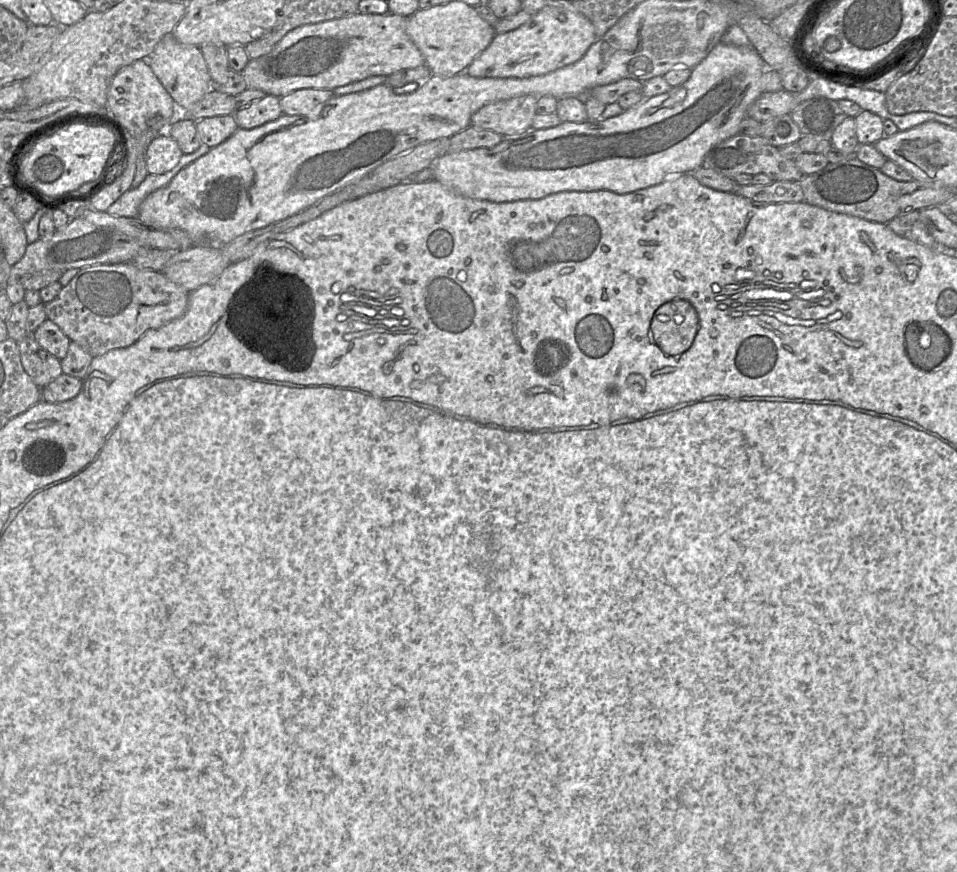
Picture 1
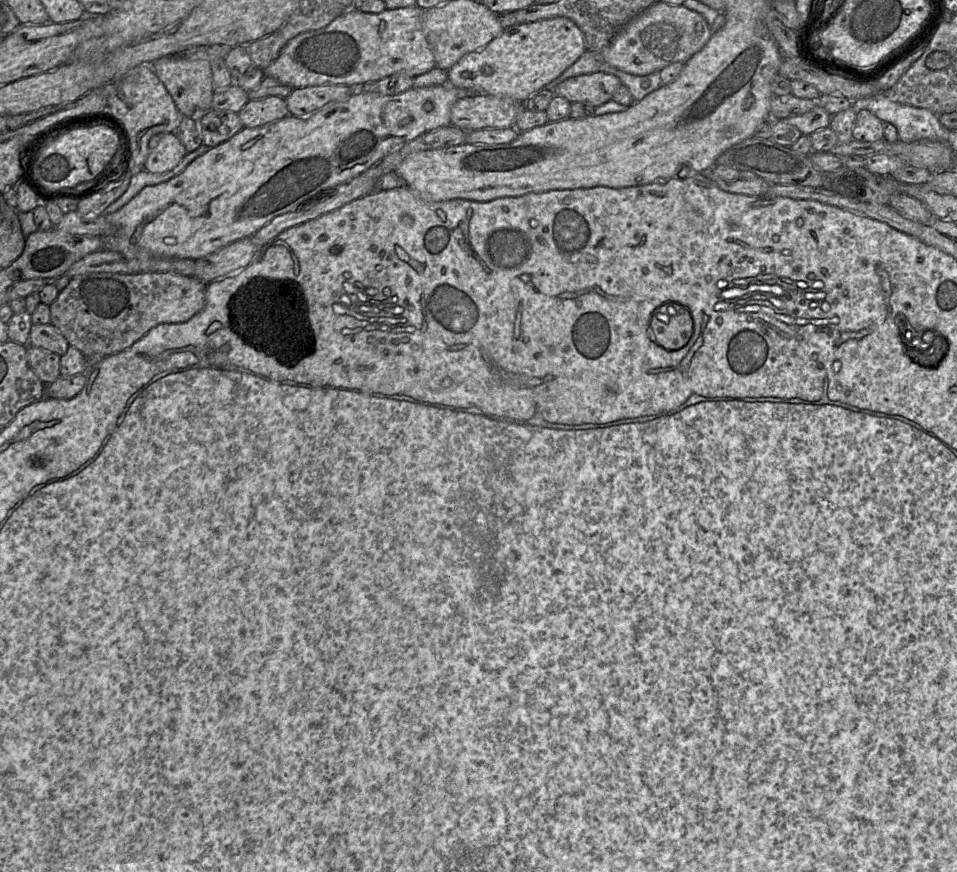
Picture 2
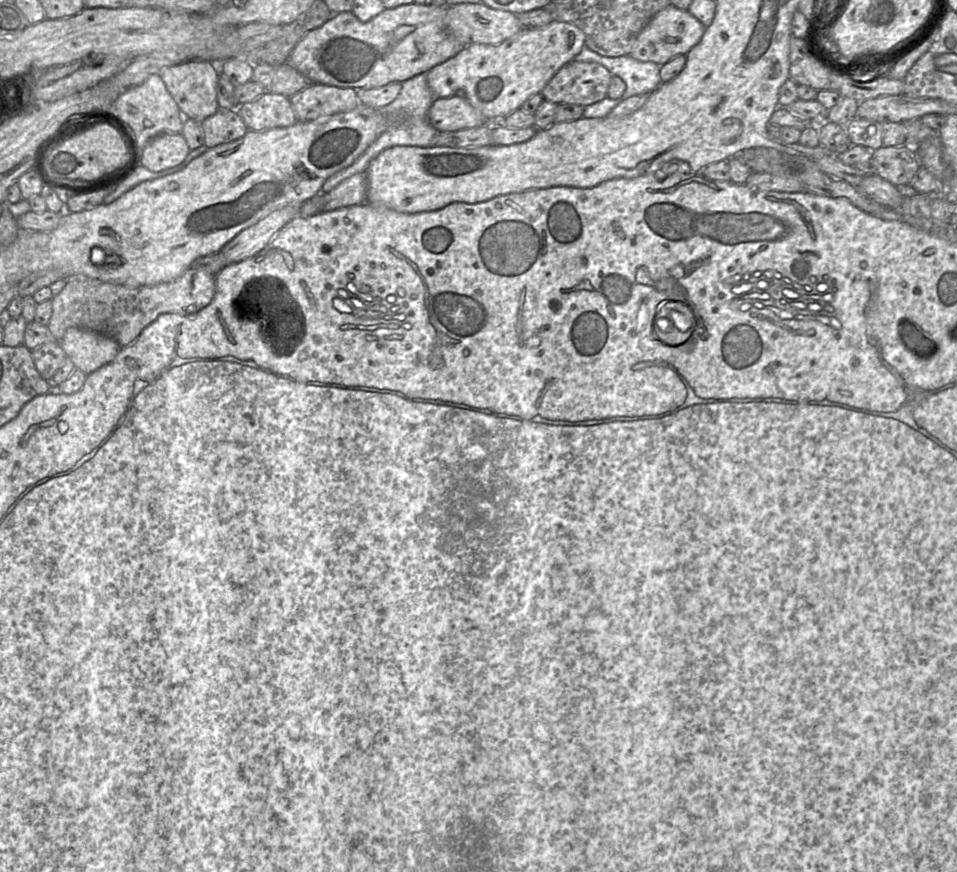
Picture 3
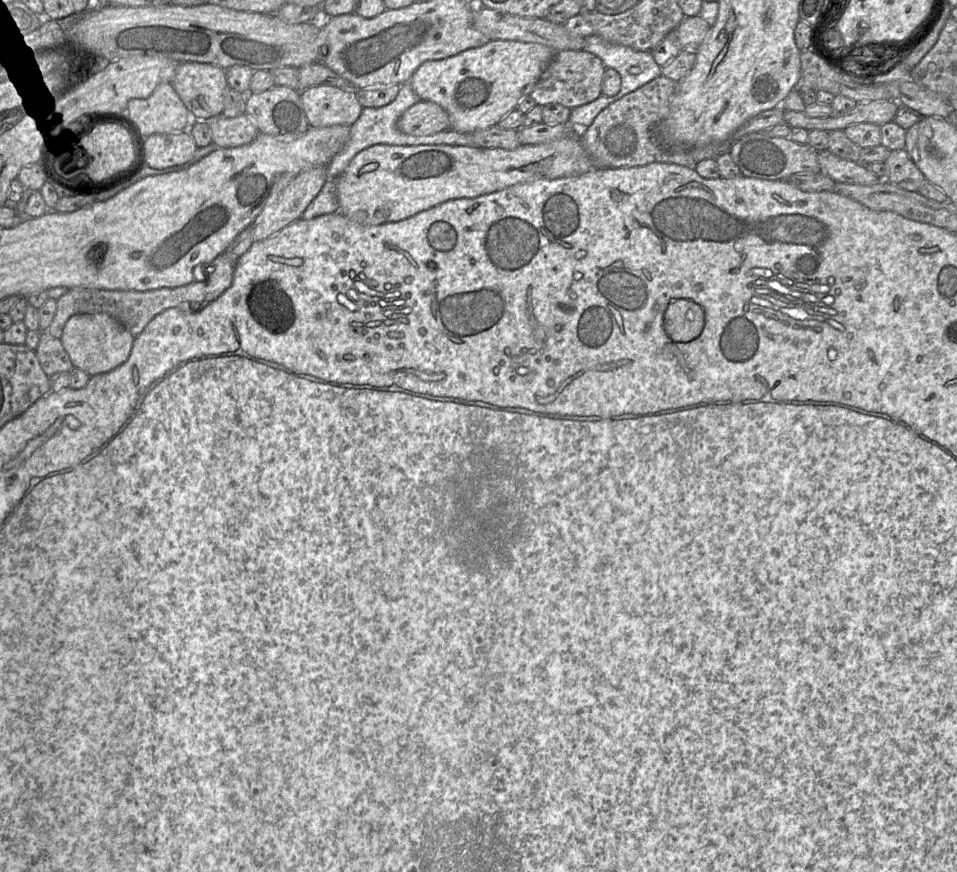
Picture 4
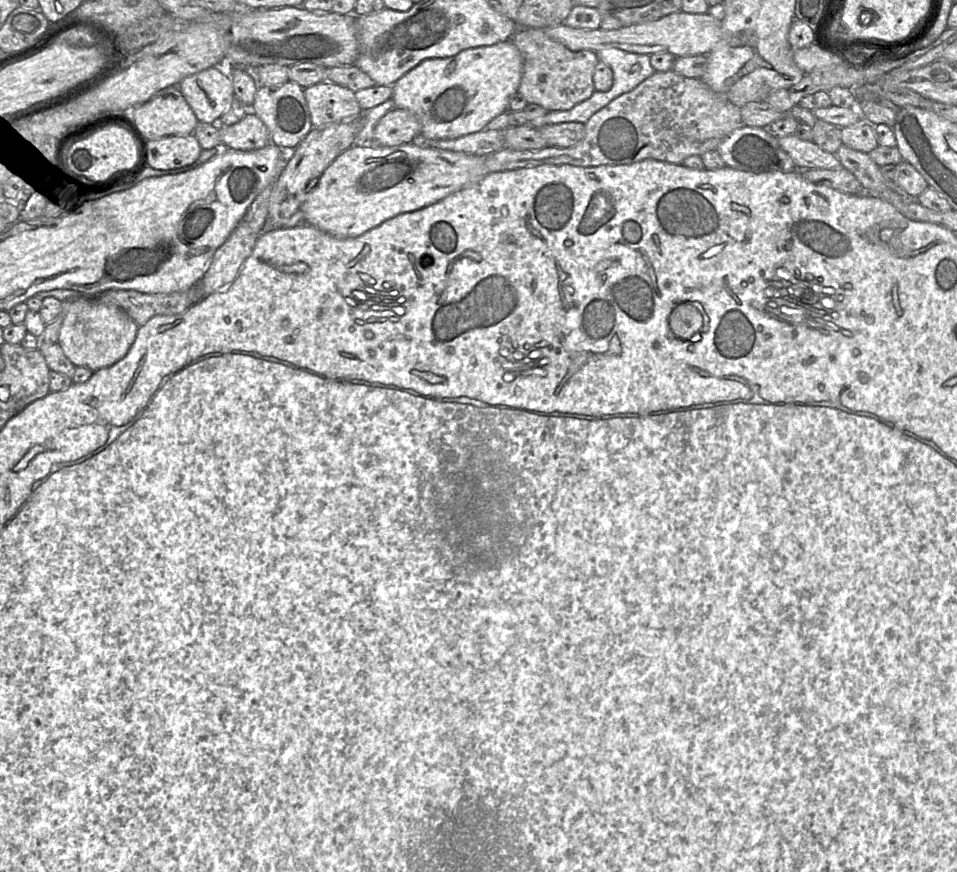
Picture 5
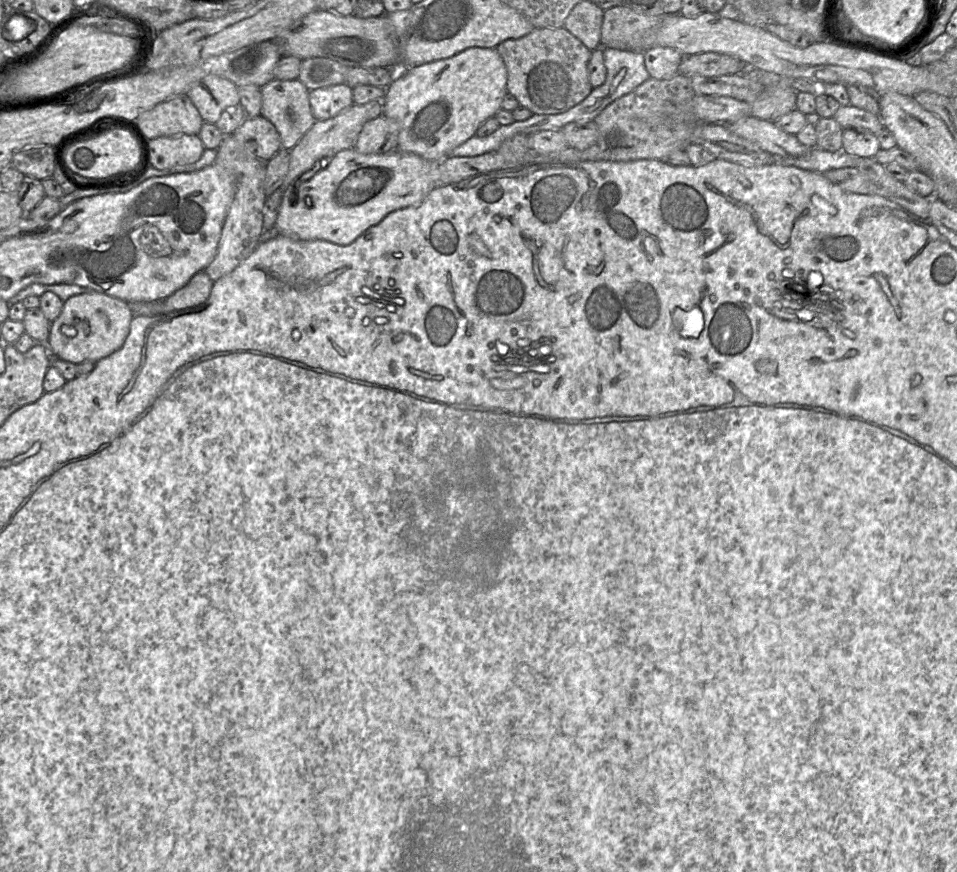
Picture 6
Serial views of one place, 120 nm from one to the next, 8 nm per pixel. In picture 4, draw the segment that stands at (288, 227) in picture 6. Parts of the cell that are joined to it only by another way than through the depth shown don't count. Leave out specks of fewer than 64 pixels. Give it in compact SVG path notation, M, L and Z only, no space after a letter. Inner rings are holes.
M572 134L572 135L568 135L565 137L562 137L560 139L554 140L554 141L550 141L550 142L546 142L543 144L538 144L538 145L520 145L519 147L517 147L516 149L513 150L505 150L505 149L501 149L501 148L478 148L478 147L468 147L468 146L451 146L451 145L418 145L418 146L402 146L402 145L386 145L386 144L376 144L373 146L370 146L362 151L360 151L359 153L357 153L354 158L351 160L351 162L349 163L348 167L346 168L346 170L336 179L336 191L337 191L337 199L338 199L338 204L339 204L339 212L342 213L343 215L345 215L347 218L361 224L361 225L365 225L365 226L375 226L375 225L383 225L383 224L389 224L392 222L398 222L404 219L407 219L409 217L412 217L422 211L428 210L430 208L433 208L435 206L438 206L440 204L443 204L449 200L454 200L454 199L460 199L460 198L475 198L478 196L482 196L485 194L490 194L493 192L497 192L500 190L503 190L505 188L517 185L517 184L521 184L521 183L526 183L526 182L530 182L536 179L558 179L558 178L564 178L564 177L570 177L570 176L577 176L577 175L581 175L581 174L585 174L590 172L592 169L603 169L603 168L594 168L593 162L591 160L591 158L589 157L589 155L587 154L586 150L584 149L581 140L580 140L580 134Z

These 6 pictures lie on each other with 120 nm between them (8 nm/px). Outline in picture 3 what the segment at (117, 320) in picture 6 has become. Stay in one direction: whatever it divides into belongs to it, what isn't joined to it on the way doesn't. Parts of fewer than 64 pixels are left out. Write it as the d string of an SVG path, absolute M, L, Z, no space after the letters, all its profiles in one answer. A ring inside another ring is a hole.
M76 327L66 330L60 344L75 369L86 375L113 361L121 349L117 341L107 335Z

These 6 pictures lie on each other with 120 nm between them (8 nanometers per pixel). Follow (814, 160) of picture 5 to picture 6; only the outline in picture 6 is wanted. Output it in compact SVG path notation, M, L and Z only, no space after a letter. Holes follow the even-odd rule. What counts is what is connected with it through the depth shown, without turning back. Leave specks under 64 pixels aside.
M746 116L726 125L732 132L757 143L775 158L802 157L810 150L797 139L796 135L778 128L774 121Z

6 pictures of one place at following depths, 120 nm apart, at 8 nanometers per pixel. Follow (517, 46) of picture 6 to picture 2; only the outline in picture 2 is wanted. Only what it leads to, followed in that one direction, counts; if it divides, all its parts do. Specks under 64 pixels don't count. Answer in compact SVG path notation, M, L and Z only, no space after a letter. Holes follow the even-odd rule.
M595 72L568 78L556 85L553 92L570 103L582 102L598 107L612 100L612 95L621 84L615 75Z

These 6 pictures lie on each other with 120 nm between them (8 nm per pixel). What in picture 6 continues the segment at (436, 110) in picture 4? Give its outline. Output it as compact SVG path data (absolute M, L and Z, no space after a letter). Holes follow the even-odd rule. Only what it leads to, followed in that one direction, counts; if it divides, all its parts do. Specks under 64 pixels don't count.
M381 114L364 124L353 148L362 154L383 154L397 150L398 136L397 122Z

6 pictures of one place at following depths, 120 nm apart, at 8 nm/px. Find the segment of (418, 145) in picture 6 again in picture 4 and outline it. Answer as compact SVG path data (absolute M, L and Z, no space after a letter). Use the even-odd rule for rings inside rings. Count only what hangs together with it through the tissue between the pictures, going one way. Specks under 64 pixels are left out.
M491 40L483 46L467 49L454 56L450 56L441 60L429 60L423 62L413 73L409 83L414 92L419 96L421 101L433 102L447 112L450 121L450 130L464 134L471 134L473 132L484 130L497 125L504 116L506 116L509 112L515 110L519 102L524 97L530 95L546 66L554 57L555 52L557 51L538 43L524 43L513 40Z

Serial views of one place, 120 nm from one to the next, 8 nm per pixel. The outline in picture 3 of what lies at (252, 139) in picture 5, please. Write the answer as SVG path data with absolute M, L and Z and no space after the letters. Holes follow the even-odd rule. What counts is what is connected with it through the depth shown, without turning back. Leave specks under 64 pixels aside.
M222 109L201 122L204 145L209 149L242 138L248 128L237 109Z

